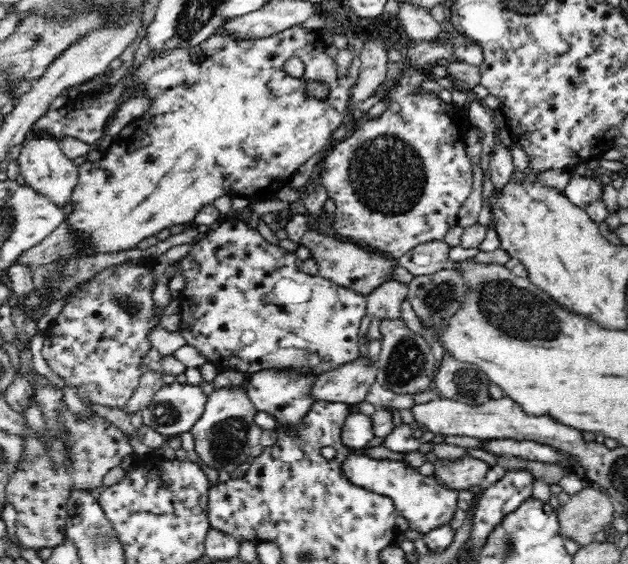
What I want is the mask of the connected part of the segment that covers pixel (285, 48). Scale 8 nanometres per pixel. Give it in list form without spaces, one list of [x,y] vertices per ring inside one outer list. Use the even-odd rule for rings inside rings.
[[[302,26],[291,27],[286,31],[281,31],[276,35],[264,36],[262,38],[247,37],[238,34],[238,31],[230,28],[220,27],[208,36],[208,39],[198,43],[195,47],[172,47],[172,49],[153,49],[144,59],[137,71],[136,85],[137,95],[146,97],[148,109],[139,117],[131,120],[118,135],[112,137],[110,146],[105,150],[104,155],[98,161],[88,161],[78,167],[78,184],[72,194],[74,211],[66,216],[66,219],[77,229],[85,239],[89,239],[95,245],[95,253],[104,251],[116,251],[116,249],[126,249],[138,245],[142,239],[160,233],[162,229],[179,224],[190,225],[193,223],[198,211],[206,205],[212,204],[219,197],[228,195],[229,198],[244,197],[250,203],[267,201],[274,199],[276,193],[284,188],[290,177],[302,167],[312,155],[320,152],[327,144],[332,144],[334,131],[344,123],[346,115],[354,107],[355,87],[359,83],[361,59],[354,56],[348,68],[347,76],[340,79],[337,76],[337,65],[334,57],[330,57],[326,52],[327,44],[322,38],[321,31],[306,30]],[[290,57],[298,57],[304,63],[304,74],[302,77],[292,77],[284,69],[284,63]],[[308,83],[320,83],[326,85],[328,95],[325,99],[318,99],[308,93]]]

